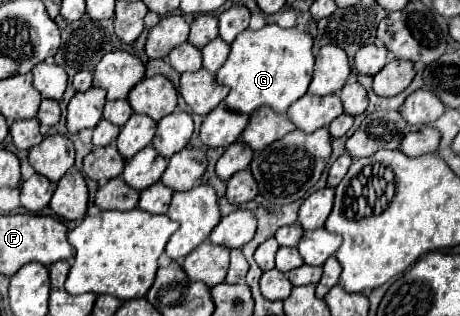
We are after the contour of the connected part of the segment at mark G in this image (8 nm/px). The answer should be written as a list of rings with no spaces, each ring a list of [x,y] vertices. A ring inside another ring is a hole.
[[[265,25],[259,31],[245,29],[233,43],[231,43],[231,53],[225,65],[217,71],[217,81],[219,83],[229,83],[229,95],[225,99],[227,109],[237,111],[237,113],[253,113],[261,105],[269,105],[277,113],[285,113],[291,103],[295,103],[299,97],[307,93],[307,87],[311,83],[313,75],[313,37],[307,31],[299,31],[297,27],[283,29],[279,25]]]

